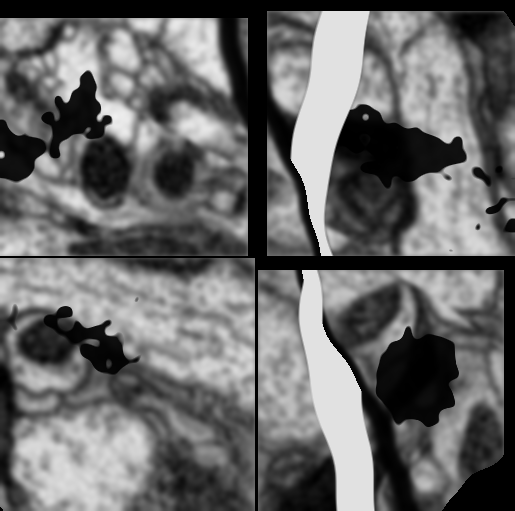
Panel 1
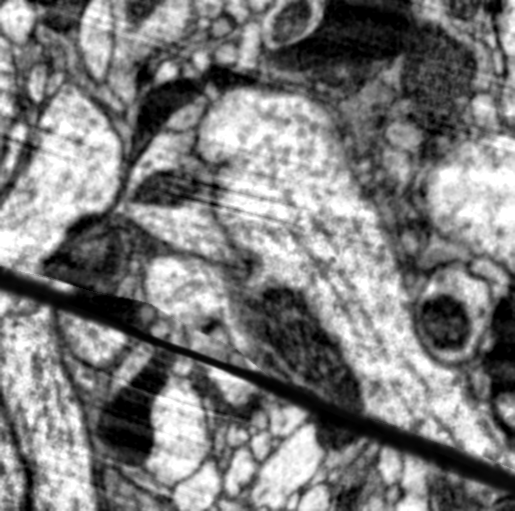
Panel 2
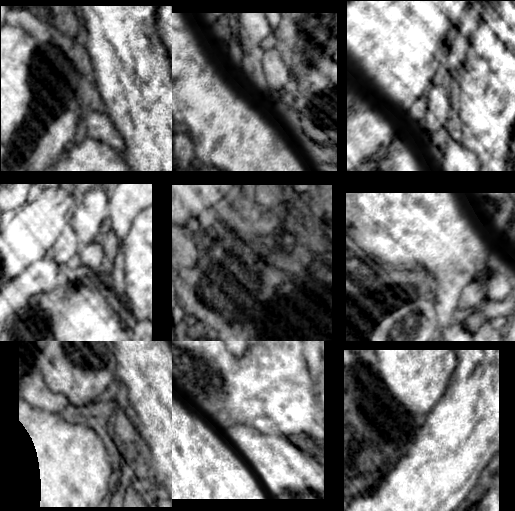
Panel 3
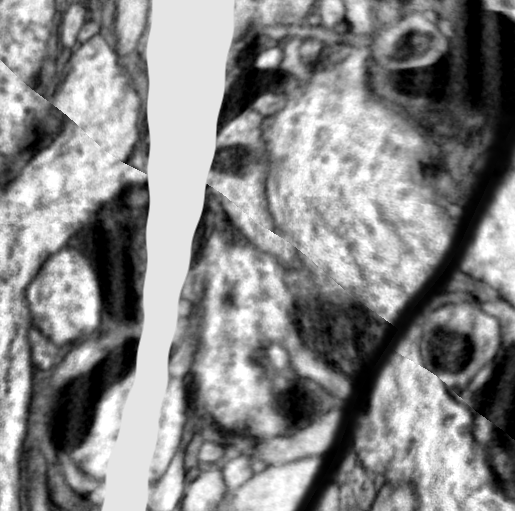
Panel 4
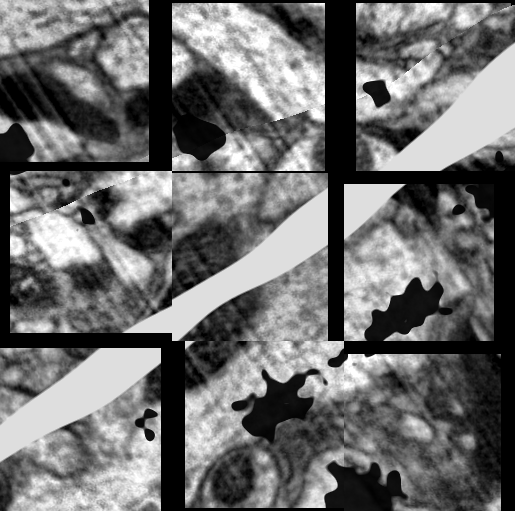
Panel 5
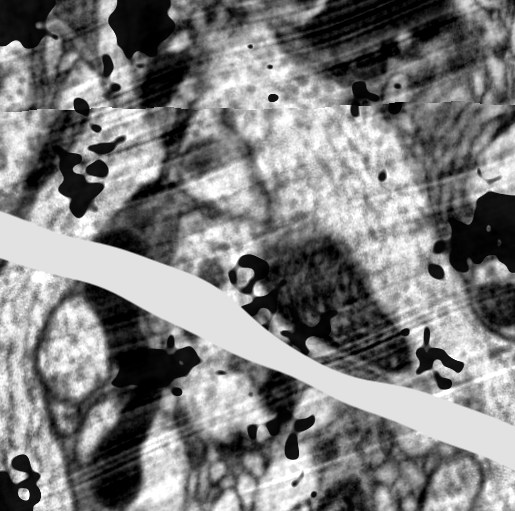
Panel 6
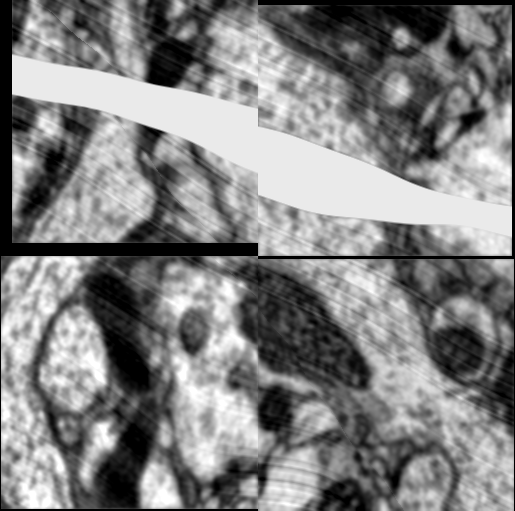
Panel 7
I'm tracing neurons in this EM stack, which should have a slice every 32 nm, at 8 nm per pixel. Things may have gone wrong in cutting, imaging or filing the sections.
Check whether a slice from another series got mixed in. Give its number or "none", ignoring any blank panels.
none

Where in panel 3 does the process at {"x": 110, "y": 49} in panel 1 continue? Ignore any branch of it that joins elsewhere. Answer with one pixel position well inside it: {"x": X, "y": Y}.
{"x": 85, "y": 217}

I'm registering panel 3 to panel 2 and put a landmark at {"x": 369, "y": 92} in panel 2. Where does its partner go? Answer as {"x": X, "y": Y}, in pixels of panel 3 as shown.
{"x": 301, "y": 260}

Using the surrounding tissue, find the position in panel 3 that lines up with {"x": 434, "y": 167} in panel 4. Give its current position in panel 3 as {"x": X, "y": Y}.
{"x": 326, "y": 221}

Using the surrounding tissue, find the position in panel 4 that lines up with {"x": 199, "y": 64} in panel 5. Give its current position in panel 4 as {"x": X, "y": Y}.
{"x": 75, "y": 243}

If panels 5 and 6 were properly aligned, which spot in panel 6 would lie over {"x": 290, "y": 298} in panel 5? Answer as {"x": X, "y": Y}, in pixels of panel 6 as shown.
{"x": 321, "y": 206}

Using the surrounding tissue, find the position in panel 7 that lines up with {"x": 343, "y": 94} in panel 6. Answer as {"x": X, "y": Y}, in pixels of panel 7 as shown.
{"x": 341, "y": 84}

